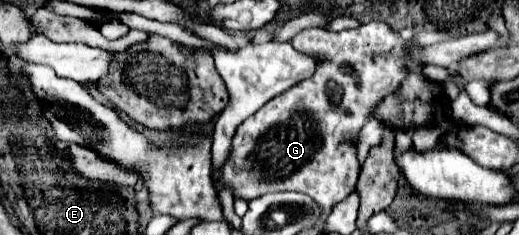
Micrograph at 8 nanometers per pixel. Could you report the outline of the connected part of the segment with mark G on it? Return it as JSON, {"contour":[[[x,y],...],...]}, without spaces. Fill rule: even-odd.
{"contour":[[[375,21],[339,32],[325,31],[321,27],[303,29],[291,43],[297,51],[309,55],[317,53],[321,57],[315,77],[273,97],[237,127],[231,157],[221,169],[221,179],[219,183],[215,181],[215,187],[221,189],[229,185],[233,195],[247,201],[273,191],[301,191],[323,207],[325,219],[335,203],[355,191],[359,175],[357,149],[339,145],[339,137],[343,133],[359,133],[361,127],[373,118],[373,111],[381,99],[399,87],[409,63],[407,47],[411,43],[399,39],[389,25]],[[343,65],[349,65],[353,73],[341,73]],[[325,71],[327,83],[337,81],[343,89],[339,105],[335,105],[329,95],[325,97],[327,101],[313,101],[313,97],[317,97],[317,75],[319,79],[325,79]],[[345,109],[347,113],[339,113]]]}

